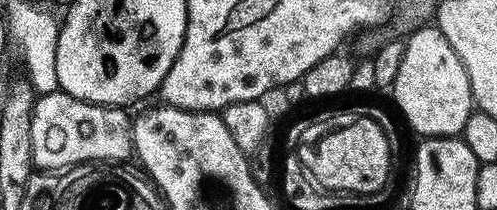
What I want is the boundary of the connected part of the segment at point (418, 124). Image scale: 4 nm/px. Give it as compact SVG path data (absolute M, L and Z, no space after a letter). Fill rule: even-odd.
M427 24L405 39L404 60L392 87L394 98L406 117L406 122L418 136L448 138L461 135L468 124L470 111L475 109L468 72L456 56L452 44L442 35L437 25Z

